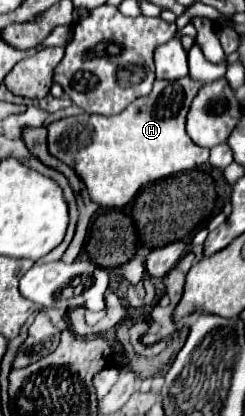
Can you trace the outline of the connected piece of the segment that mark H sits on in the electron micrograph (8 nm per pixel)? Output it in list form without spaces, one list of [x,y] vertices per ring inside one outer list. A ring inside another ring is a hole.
[[[189,76],[179,78],[175,82],[169,80],[155,80],[153,90],[145,98],[133,100],[121,114],[117,116],[97,116],[97,114],[81,114],[63,120],[55,120],[47,126],[47,148],[49,154],[57,160],[65,162],[69,168],[77,170],[77,176],[87,186],[89,198],[99,206],[107,208],[121,208],[125,206],[141,186],[167,178],[171,174],[191,170],[193,166],[201,166],[209,158],[209,150],[199,148],[185,132],[185,116],[191,106],[193,96],[201,88],[199,82],[193,82]]]

